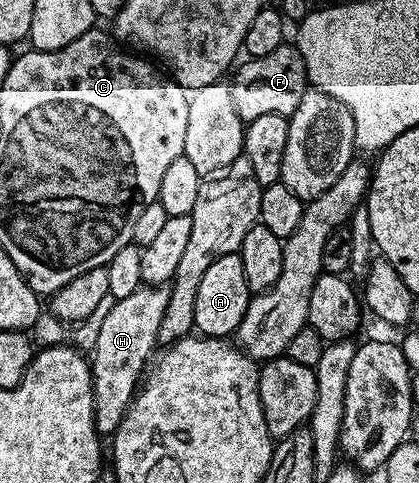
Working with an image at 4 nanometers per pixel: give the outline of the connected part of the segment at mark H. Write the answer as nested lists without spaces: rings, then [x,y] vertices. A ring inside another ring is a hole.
[[[143,285],[136,293],[132,293],[132,297],[116,299],[108,317],[104,317],[96,345],[88,359],[92,388],[92,426],[99,436],[113,436],[130,407],[130,400],[134,398],[140,380],[155,354],[154,347],[159,344],[157,333],[164,318],[164,309],[168,309],[169,296],[169,290],[165,286]]]

